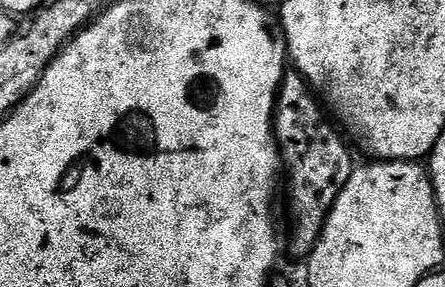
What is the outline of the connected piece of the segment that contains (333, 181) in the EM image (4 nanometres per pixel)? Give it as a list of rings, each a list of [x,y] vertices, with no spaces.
[[[296,71],[286,72],[281,81],[281,90],[277,93],[273,132],[287,177],[289,173],[289,213],[297,217],[297,237],[287,241],[287,245],[301,259],[308,258],[313,252],[321,237],[321,228],[333,209],[333,201],[339,199],[355,168],[355,160],[349,154],[344,139],[337,134],[338,126],[328,119],[322,102],[315,96],[309,82]]]

